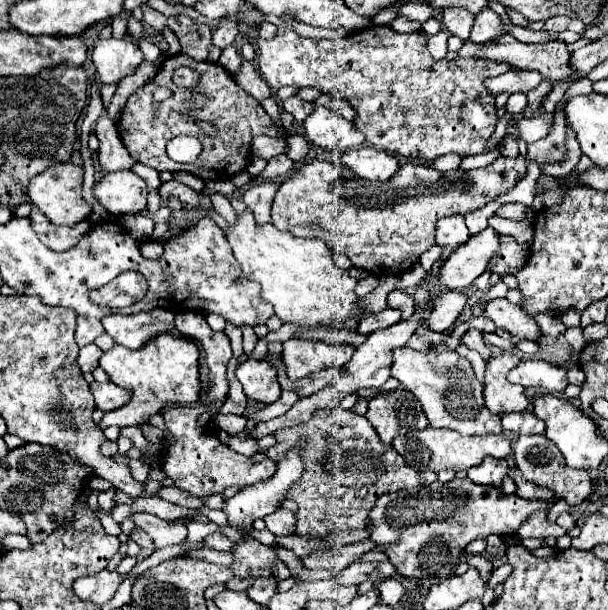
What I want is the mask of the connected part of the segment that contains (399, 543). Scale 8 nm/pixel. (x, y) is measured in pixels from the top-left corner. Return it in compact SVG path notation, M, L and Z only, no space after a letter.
M456 477L448 485L436 481L404 493L382 495L370 513L370 539L386 547L390 563L402 577L444 579L456 569L462 551L474 539L490 535L516 535L520 525L538 509L550 509L552 503L528 501L518 495L506 495L496 487L476 485L468 477Z

